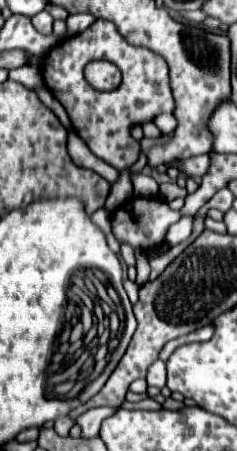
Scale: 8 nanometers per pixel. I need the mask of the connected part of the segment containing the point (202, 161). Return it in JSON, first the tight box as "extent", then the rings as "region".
{"extent":[177,154,210,177],"region":[[[208,154],[191,157],[188,159],[178,159],[177,168],[188,177],[201,177],[205,175],[210,167],[210,156]]]}

